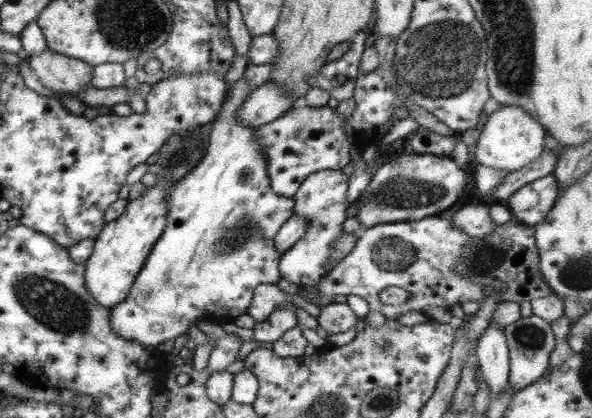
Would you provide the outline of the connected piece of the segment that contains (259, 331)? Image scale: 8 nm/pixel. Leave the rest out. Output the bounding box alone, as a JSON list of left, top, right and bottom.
[253,308,298,343]

